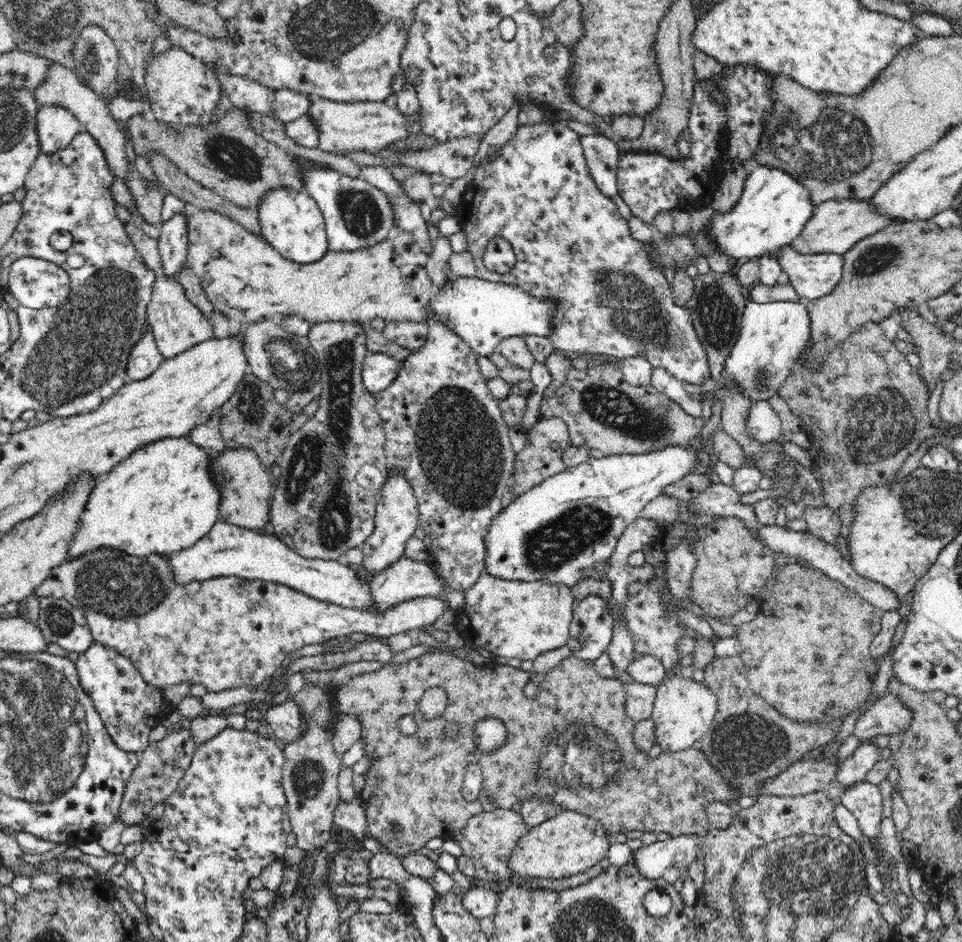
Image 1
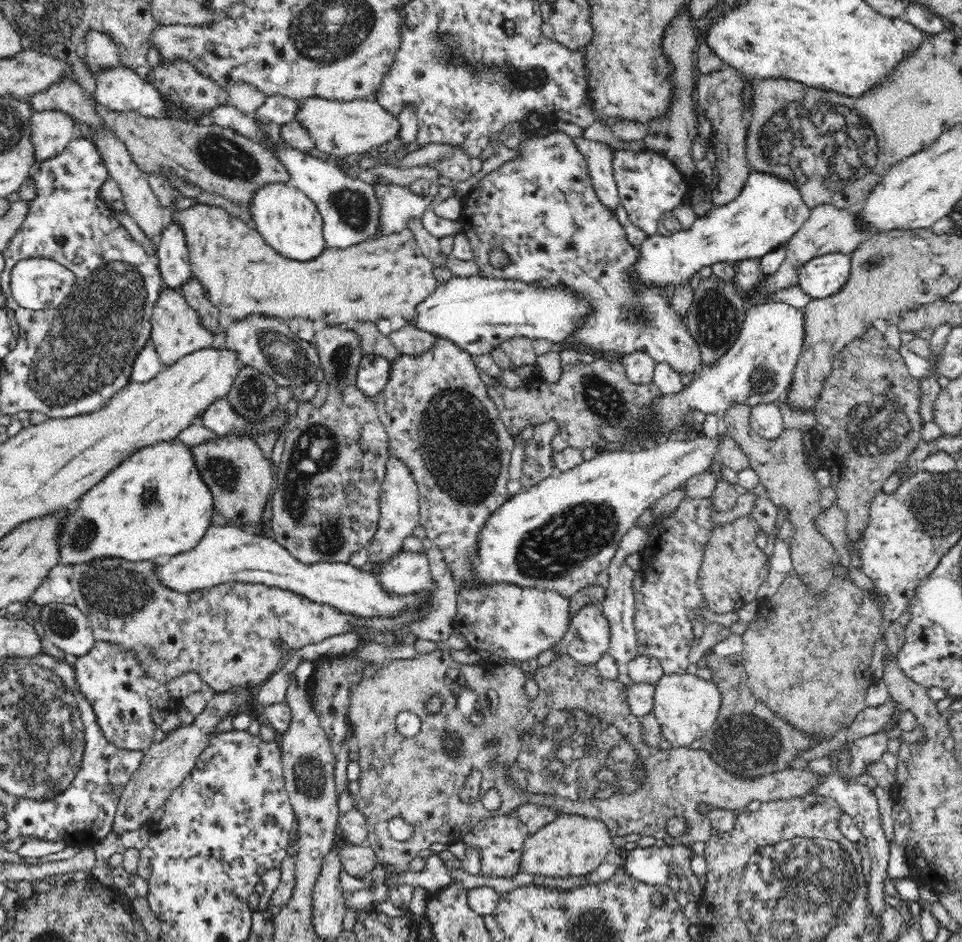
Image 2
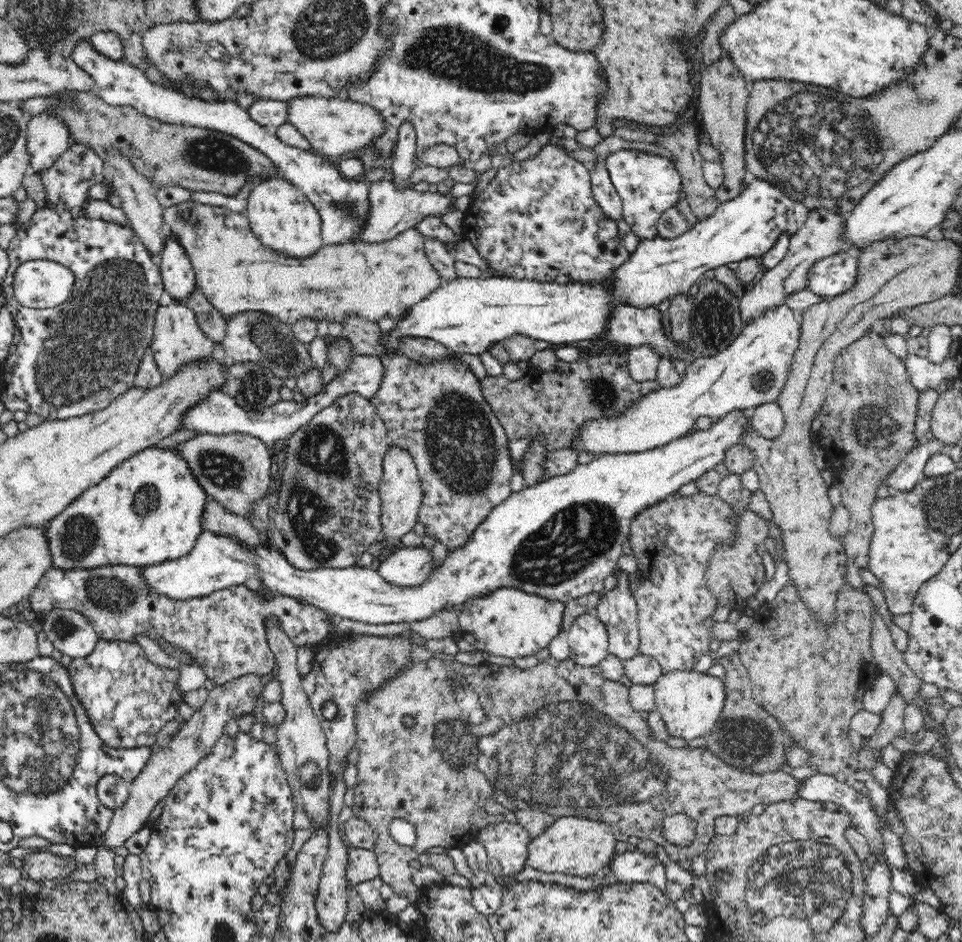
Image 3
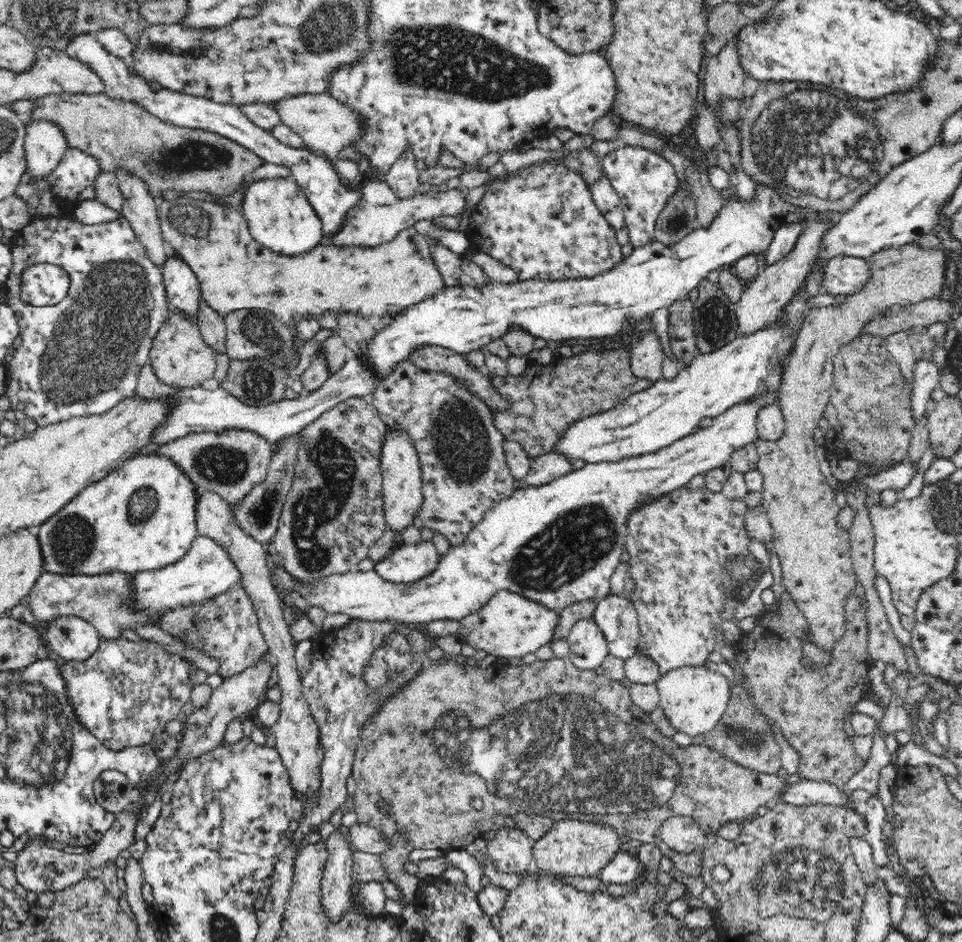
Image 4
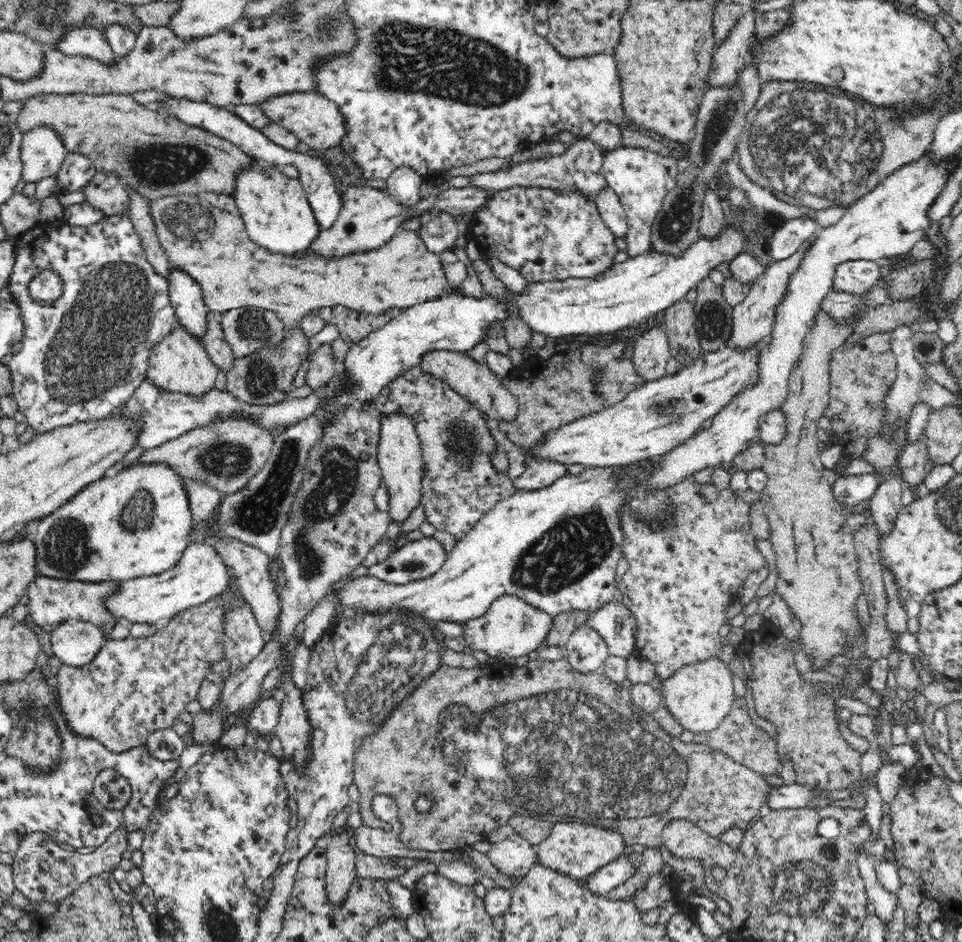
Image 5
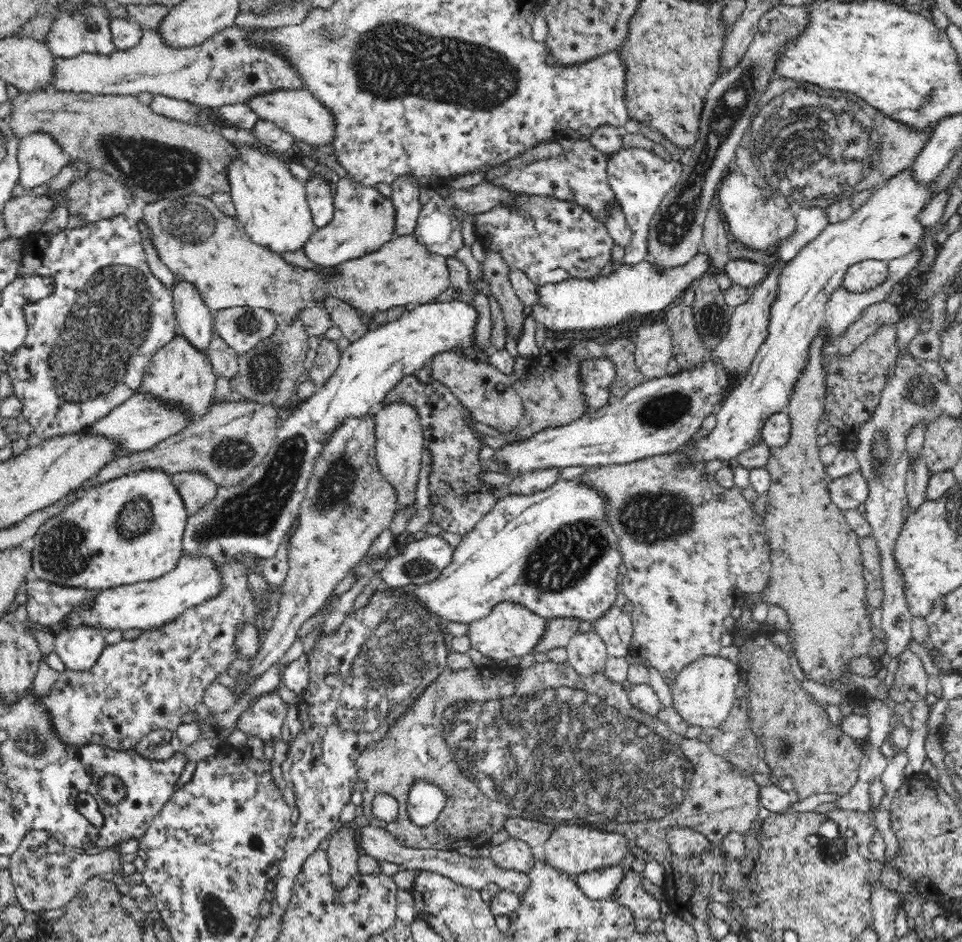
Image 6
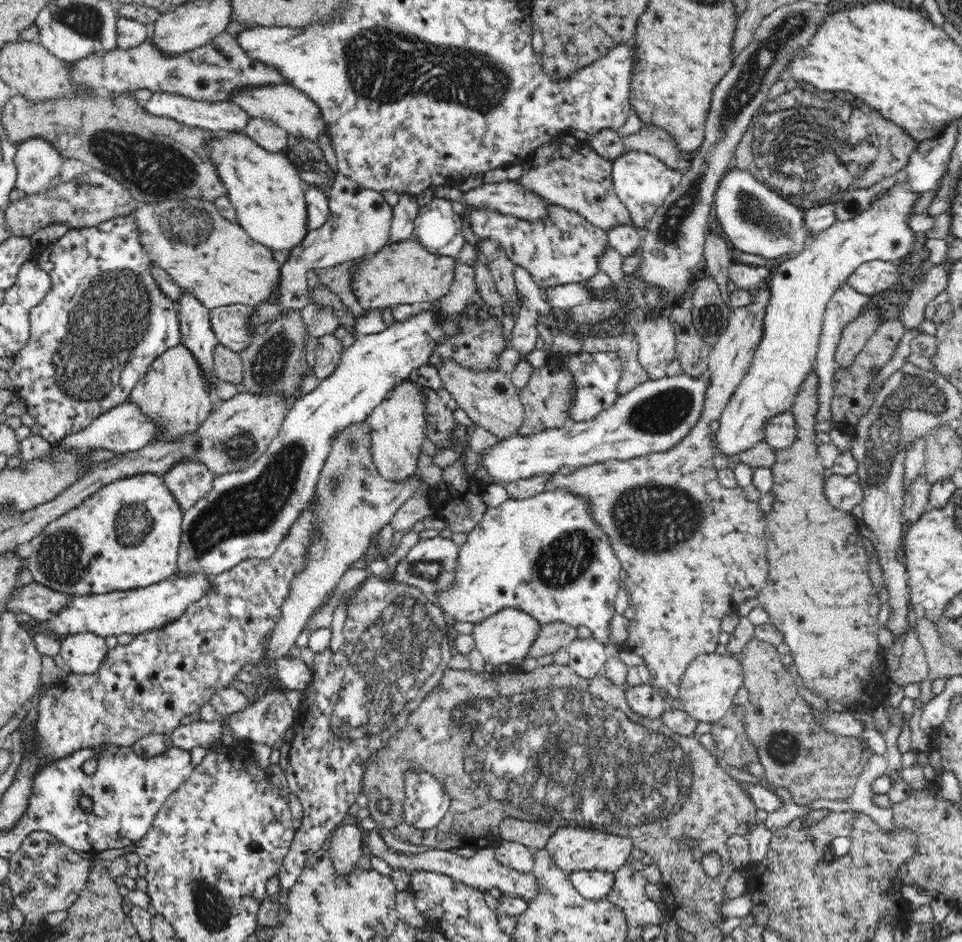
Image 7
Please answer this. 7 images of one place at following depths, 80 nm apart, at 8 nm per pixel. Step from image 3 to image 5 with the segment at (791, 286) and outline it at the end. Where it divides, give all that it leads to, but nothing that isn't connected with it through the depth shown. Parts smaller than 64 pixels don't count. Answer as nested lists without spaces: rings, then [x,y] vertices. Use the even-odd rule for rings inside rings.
[[[804,243],[797,253],[794,253],[790,258],[781,261],[772,261],[766,266],[766,270],[746,290],[747,295],[744,300],[733,307],[732,310],[732,332],[730,338],[723,345],[726,347],[734,347],[738,351],[747,351],[762,339],[771,336],[771,330],[774,322],[774,314],[776,314],[776,306],[781,300],[784,300],[786,294],[786,280],[790,278],[790,274],[794,270],[798,270],[800,258],[804,256],[808,245]]]

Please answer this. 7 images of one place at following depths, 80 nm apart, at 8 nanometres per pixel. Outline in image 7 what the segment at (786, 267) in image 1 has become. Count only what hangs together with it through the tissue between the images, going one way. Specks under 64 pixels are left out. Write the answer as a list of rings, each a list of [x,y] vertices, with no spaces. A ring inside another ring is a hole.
[[[875,260],[860,265],[846,281],[860,294],[872,296],[895,290],[901,275],[902,269],[897,262]]]

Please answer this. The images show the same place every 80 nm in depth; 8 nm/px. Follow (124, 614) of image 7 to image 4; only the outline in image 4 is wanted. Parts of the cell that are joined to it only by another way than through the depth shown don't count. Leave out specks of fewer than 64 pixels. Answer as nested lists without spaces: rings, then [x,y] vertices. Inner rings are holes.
[[[198,535],[178,562],[160,570],[134,573],[130,576],[130,583],[132,600],[126,607],[130,607],[134,613],[144,613],[156,620],[168,611],[210,601],[235,588],[240,583],[240,571],[216,541],[208,536]]]

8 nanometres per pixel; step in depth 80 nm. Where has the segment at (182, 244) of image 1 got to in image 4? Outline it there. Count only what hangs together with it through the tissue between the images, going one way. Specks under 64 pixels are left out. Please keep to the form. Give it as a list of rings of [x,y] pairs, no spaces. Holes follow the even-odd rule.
[[[170,257],[162,266],[167,300],[197,325],[201,288],[192,269],[178,257]]]

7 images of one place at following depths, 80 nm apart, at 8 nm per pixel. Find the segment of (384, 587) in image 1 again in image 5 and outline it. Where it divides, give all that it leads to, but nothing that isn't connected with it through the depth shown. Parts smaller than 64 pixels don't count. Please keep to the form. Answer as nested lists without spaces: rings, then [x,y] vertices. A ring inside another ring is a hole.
[[[433,536],[422,537],[419,540],[408,541],[402,548],[390,553],[382,563],[377,563],[367,568],[368,577],[374,576],[388,584],[406,584],[436,574],[447,557],[447,550],[439,540]]]

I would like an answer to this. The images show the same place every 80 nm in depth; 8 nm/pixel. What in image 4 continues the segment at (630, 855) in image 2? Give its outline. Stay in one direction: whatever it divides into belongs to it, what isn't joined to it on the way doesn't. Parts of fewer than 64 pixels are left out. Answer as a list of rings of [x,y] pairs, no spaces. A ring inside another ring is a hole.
[[[621,851],[614,859],[598,874],[601,888],[612,884],[627,884],[638,879],[643,874],[643,865],[627,852]]]

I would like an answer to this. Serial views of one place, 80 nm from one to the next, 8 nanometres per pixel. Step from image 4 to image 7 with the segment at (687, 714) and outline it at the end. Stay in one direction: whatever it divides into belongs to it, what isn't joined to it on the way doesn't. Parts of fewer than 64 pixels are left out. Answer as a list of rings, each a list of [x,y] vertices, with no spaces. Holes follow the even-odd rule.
[[[712,652],[697,656],[685,670],[680,685],[679,699],[683,710],[699,722],[716,722],[733,706],[732,699],[743,686],[745,676],[741,662],[732,654]]]

